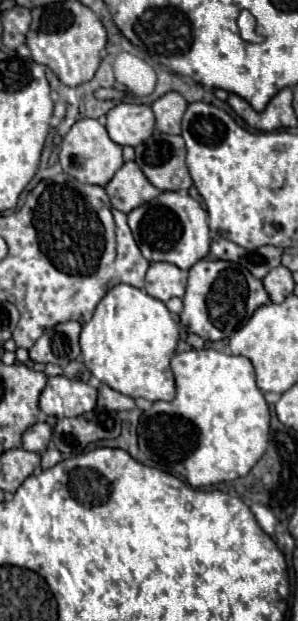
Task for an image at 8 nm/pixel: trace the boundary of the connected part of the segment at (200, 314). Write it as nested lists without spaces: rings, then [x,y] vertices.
[[[204,258],[188,270],[188,286],[182,302],[184,310],[180,314],[180,322],[192,334],[198,334],[200,338],[214,342],[228,338],[232,336],[232,332],[242,328],[258,306],[270,302],[270,296],[266,294],[262,282],[244,268],[238,268],[232,262]]]

